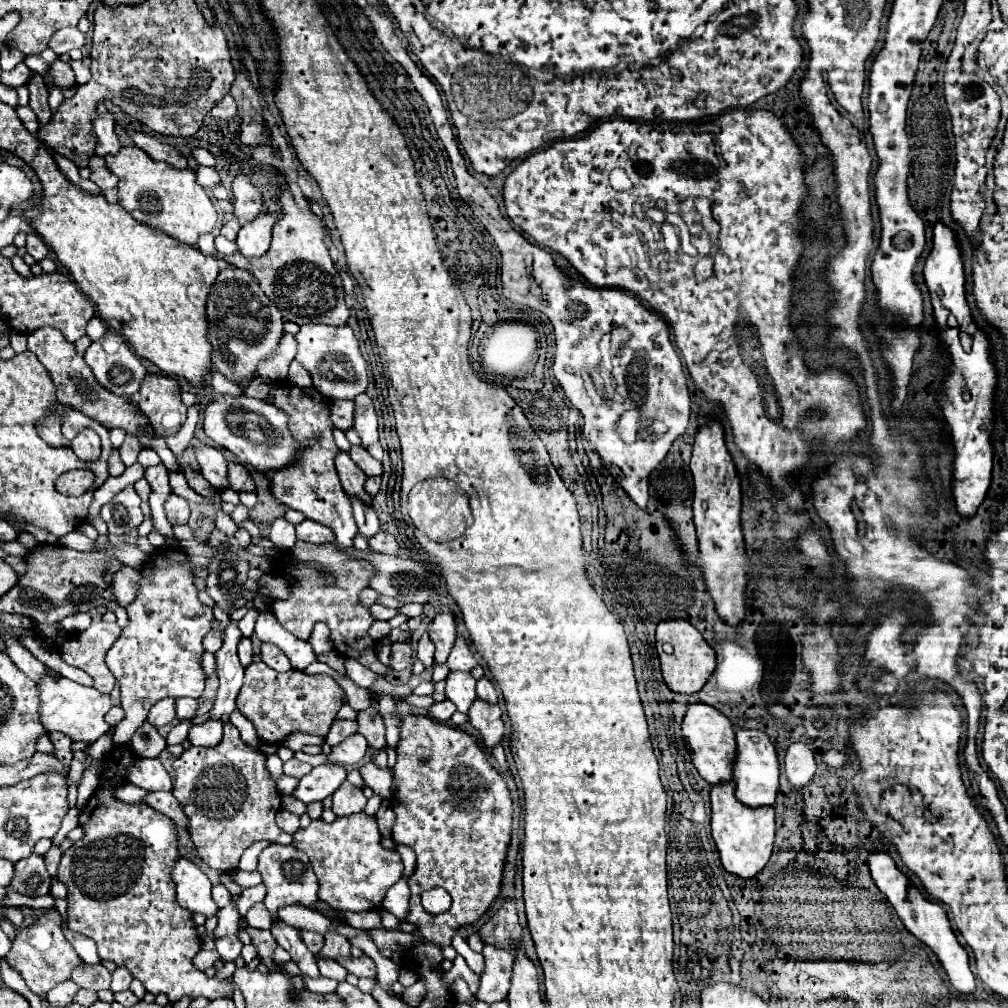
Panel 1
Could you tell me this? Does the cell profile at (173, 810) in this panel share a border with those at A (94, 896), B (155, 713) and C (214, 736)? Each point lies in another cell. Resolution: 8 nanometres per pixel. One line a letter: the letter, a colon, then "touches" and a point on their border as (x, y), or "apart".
A: touches (160, 812)
B: apart
C: apart

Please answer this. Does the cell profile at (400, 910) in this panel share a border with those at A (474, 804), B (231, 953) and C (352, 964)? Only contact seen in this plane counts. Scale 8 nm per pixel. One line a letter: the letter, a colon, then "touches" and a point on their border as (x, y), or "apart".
A: touches (408, 900)
B: apart
C: apart

